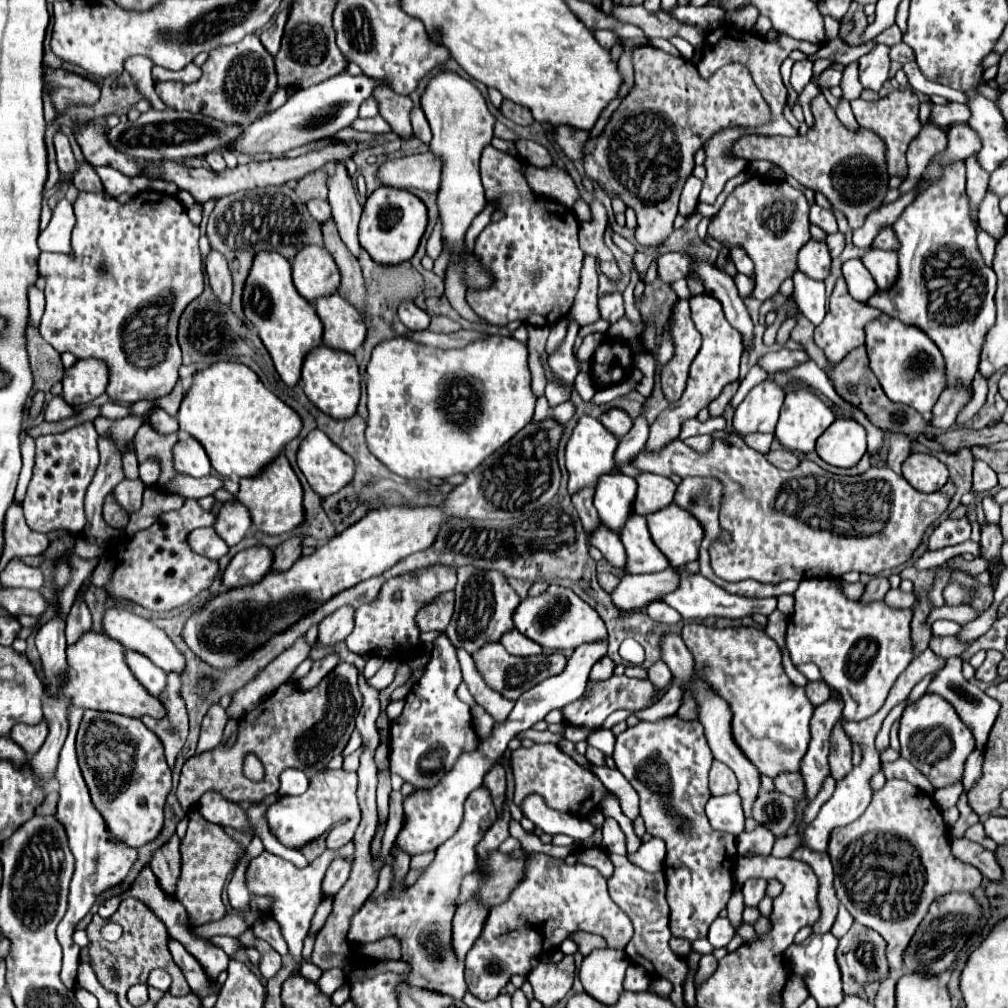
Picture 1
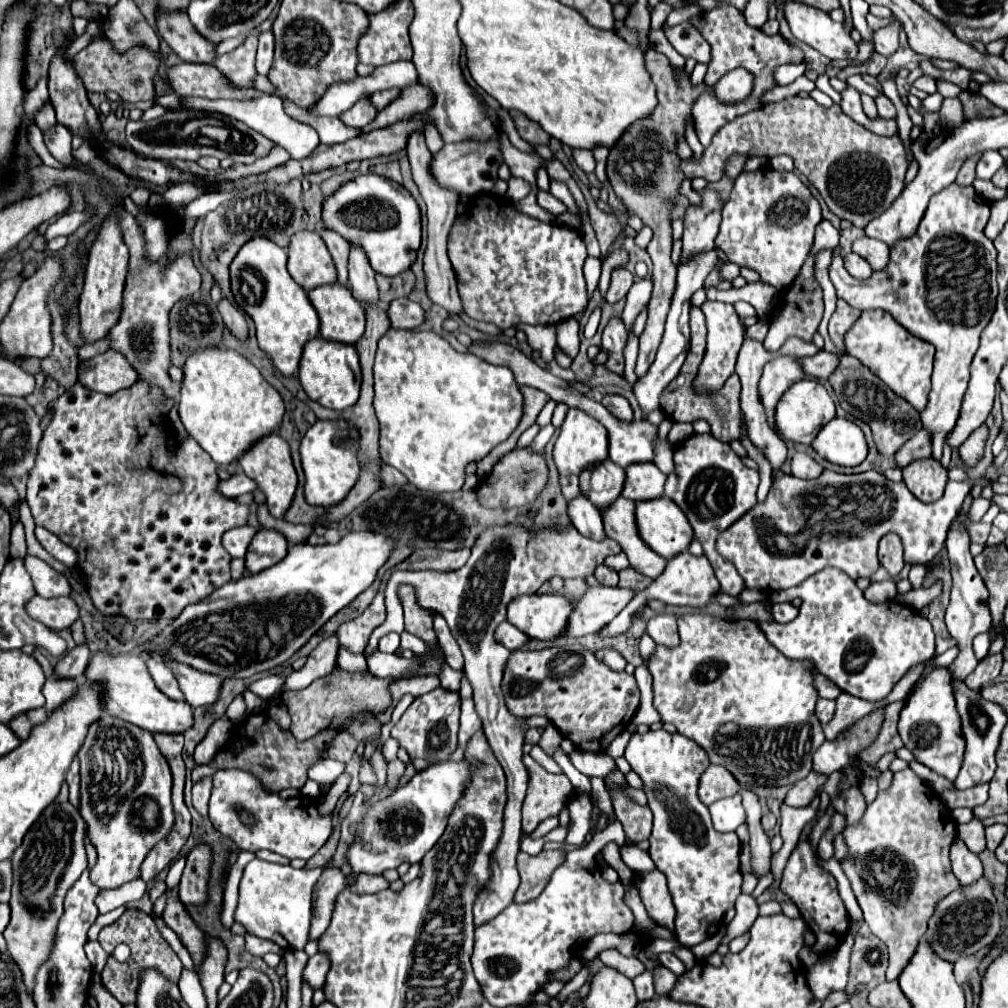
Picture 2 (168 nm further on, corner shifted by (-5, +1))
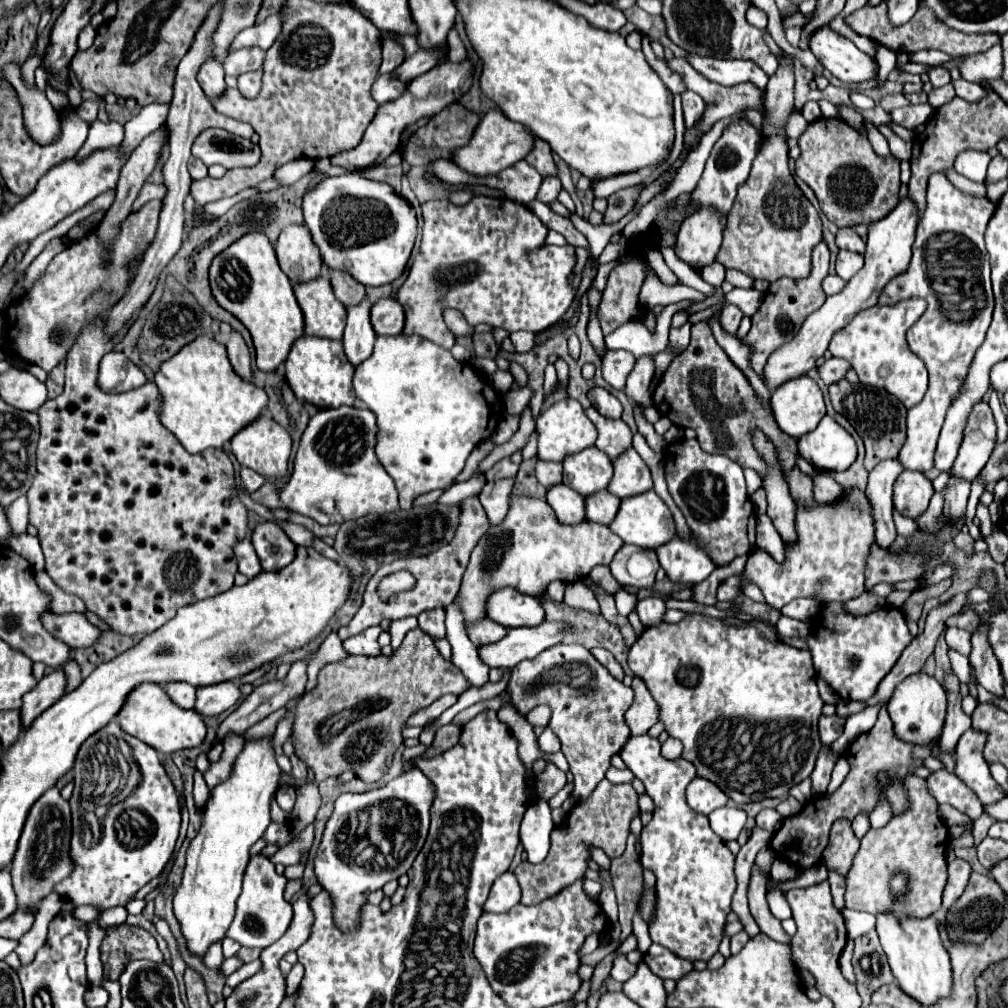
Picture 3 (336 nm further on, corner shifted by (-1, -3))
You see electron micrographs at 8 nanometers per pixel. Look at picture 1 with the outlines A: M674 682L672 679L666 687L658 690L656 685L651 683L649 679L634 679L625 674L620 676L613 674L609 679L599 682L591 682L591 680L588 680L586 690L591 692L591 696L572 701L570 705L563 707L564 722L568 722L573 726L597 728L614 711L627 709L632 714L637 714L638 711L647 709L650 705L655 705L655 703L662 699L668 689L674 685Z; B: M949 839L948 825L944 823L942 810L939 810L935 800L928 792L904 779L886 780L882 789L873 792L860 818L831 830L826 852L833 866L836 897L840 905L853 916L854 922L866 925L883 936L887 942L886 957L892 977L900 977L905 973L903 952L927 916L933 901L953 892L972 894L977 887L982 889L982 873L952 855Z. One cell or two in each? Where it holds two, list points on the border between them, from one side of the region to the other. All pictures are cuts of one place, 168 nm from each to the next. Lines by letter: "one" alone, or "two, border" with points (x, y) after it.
A: one
B: one

